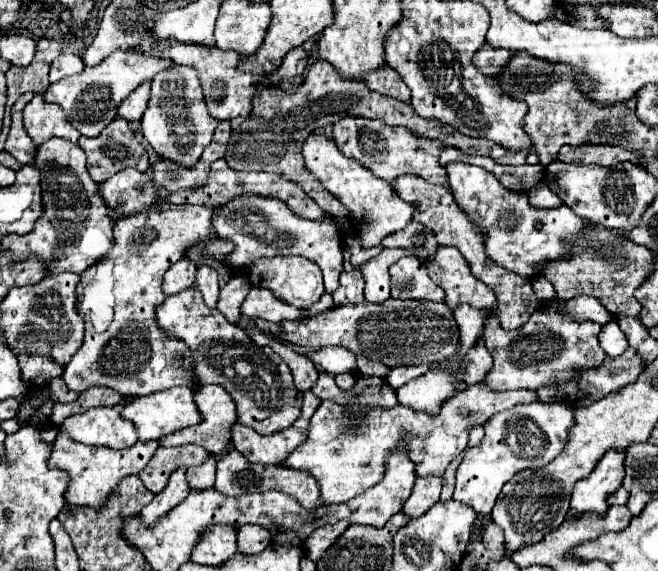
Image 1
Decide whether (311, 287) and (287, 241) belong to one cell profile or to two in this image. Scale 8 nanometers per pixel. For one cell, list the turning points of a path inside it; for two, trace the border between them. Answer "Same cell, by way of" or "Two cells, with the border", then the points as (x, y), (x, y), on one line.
Two cells, with the border (245, 272), (260, 257), (302, 256), (316, 263), (322, 270), (325, 291)

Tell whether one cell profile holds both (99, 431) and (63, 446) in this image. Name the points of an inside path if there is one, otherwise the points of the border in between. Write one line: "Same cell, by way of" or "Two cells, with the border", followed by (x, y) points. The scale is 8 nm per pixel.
Two cells, with the border (60, 431), (66, 432), (74, 441), (84, 445), (109, 447), (110, 449), (117, 450), (130, 448), (139, 440)

